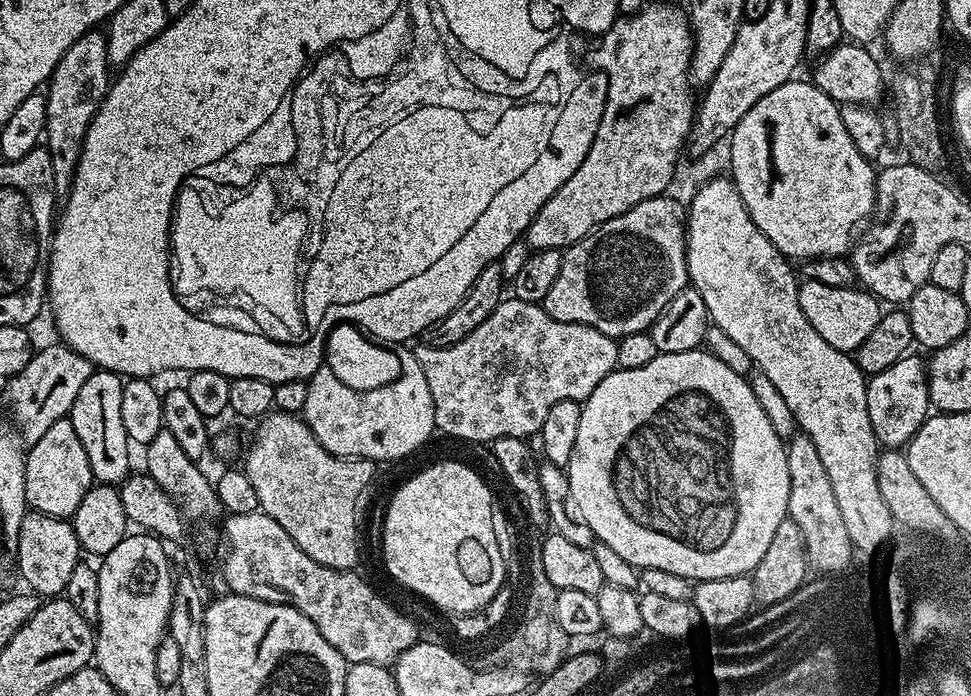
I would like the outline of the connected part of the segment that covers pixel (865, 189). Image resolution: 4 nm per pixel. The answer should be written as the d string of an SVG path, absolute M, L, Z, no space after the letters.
M800 79L787 80L778 86L778 90L770 90L766 98L754 102L730 137L730 179L758 230L762 230L773 246L792 262L844 256L853 247L852 231L856 224L863 225L871 217L876 201L877 169L873 161L858 152L850 134L846 134L841 105L831 100L815 83L808 81L807 84Z

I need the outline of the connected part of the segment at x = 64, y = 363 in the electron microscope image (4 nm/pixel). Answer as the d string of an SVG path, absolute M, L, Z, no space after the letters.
M63 342L48 344L30 358L30 366L7 381L4 396L8 399L8 408L12 411L11 423L25 445L31 446L54 426L54 422L65 419L74 406L74 398L78 398L78 390L86 383L94 371L94 365L82 354Z

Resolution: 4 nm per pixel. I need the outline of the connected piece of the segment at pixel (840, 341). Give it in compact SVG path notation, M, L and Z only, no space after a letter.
M804 280L798 287L798 302L802 306L802 314L806 314L806 322L830 342L839 352L855 353L857 348L870 338L874 326L878 326L882 315L881 301L871 292L853 286L826 286L826 282Z

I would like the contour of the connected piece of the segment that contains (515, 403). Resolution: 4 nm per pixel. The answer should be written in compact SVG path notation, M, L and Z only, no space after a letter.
M505 298L496 307L494 314L490 314L490 318L486 318L486 322L482 322L482 326L478 326L478 330L470 330L470 334L466 334L466 338L462 338L462 342L445 348L435 348L420 342L415 345L414 351L418 366L422 366L422 374L426 374L426 386L430 386L430 398L434 402L434 418L437 429L441 433L444 431L446 435L453 436L456 440L473 440L476 444L485 443L484 445L487 445L498 438L535 437L540 431L542 422L546 422L546 413L550 411L550 406L554 406L554 402L587 400L590 394L594 394L594 386L598 386L598 382L602 382L602 378L606 378L617 369L618 346L616 342L617 337L602 334L602 330L594 330L585 324L558 322L554 318L550 318L550 314L546 314L546 310L540 304Z

